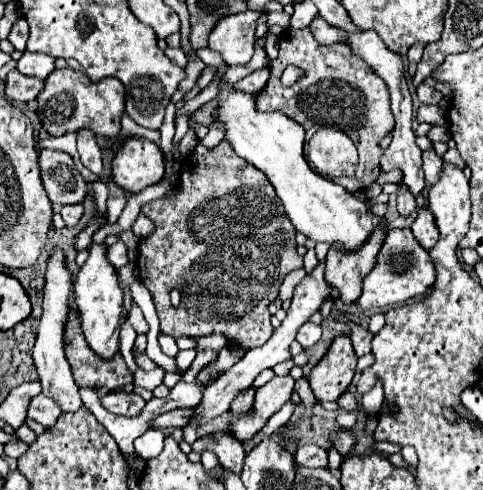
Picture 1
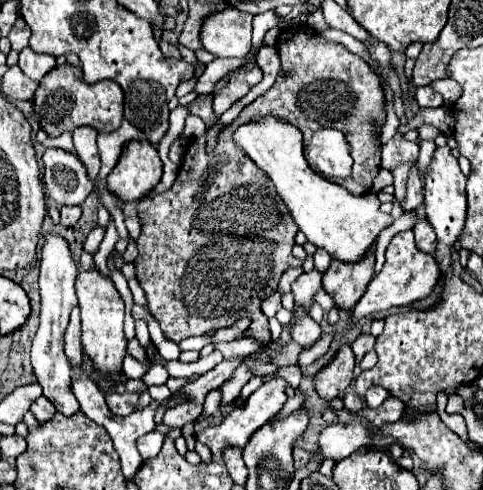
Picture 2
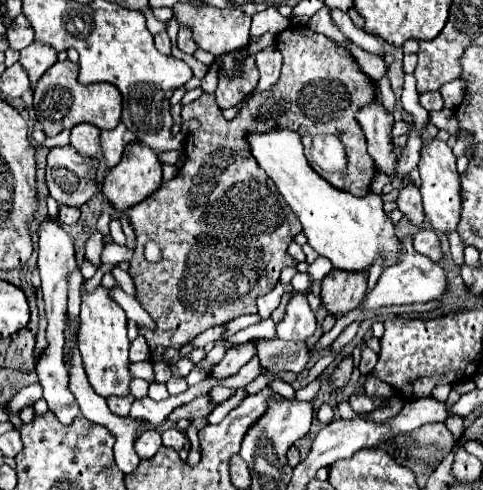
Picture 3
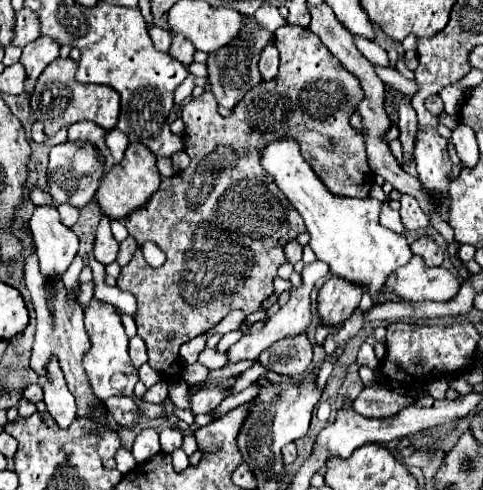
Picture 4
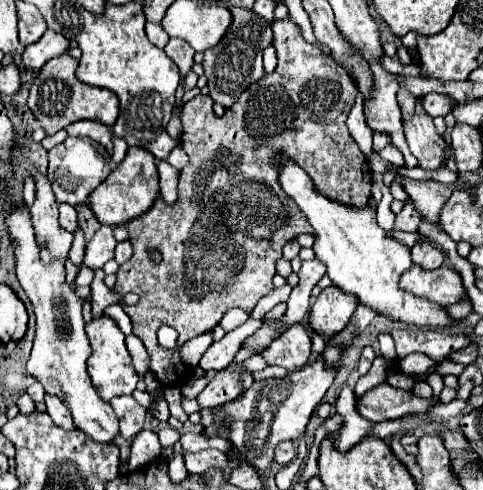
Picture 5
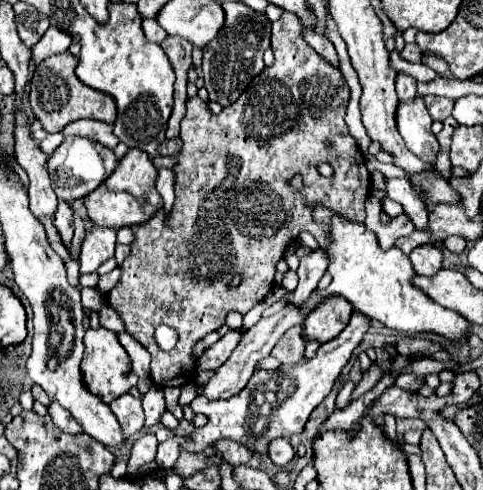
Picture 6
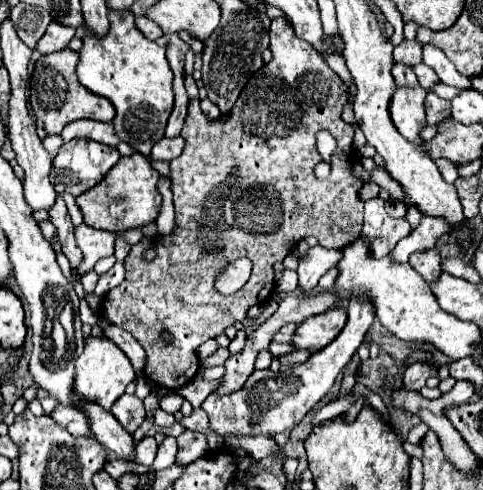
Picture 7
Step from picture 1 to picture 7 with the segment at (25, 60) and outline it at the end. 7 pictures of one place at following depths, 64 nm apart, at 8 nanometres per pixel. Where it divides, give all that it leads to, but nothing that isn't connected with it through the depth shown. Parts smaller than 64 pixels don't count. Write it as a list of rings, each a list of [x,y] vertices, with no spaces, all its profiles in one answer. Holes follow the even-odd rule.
[[[50,22],[46,34],[40,38],[36,50],[40,50],[40,54],[50,54],[50,52],[58,52],[62,48],[68,46],[70,38],[76,34],[74,28],[68,28],[64,24],[58,22]]]

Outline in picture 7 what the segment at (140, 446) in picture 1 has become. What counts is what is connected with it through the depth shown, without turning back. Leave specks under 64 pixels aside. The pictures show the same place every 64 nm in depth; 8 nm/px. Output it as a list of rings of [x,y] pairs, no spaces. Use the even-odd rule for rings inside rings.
[[[146,436],[140,440],[140,444],[136,444],[136,460],[138,464],[142,466],[152,466],[154,458],[156,458],[156,450],[158,450],[158,444],[154,438]]]

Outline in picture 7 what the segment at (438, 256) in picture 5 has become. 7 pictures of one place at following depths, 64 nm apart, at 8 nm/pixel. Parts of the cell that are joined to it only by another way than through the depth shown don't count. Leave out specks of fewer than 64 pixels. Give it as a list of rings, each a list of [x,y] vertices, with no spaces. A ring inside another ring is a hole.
[[[426,250],[426,252],[416,252],[410,256],[410,266],[426,280],[426,282],[436,282],[442,274],[440,268],[440,254],[436,250]]]

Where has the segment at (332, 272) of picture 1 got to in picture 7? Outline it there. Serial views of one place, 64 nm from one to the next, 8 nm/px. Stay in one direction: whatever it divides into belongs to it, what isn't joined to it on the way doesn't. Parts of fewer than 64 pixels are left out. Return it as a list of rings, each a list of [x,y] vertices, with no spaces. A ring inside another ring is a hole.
[[[332,308],[320,316],[312,316],[304,320],[294,336],[292,344],[296,344],[296,350],[310,350],[312,354],[318,352],[320,348],[328,346],[344,328],[346,324],[346,312],[344,308]]]

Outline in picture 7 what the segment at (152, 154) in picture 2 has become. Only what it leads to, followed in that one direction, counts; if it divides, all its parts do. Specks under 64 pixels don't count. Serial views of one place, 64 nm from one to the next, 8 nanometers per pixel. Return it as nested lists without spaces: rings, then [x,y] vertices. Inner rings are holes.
[[[138,152],[132,156],[122,156],[118,164],[100,180],[100,184],[76,196],[76,204],[84,216],[84,224],[114,234],[122,234],[130,228],[144,228],[146,224],[154,222],[160,212],[162,196],[158,192],[158,180],[160,174],[150,166],[150,160],[146,156]]]

